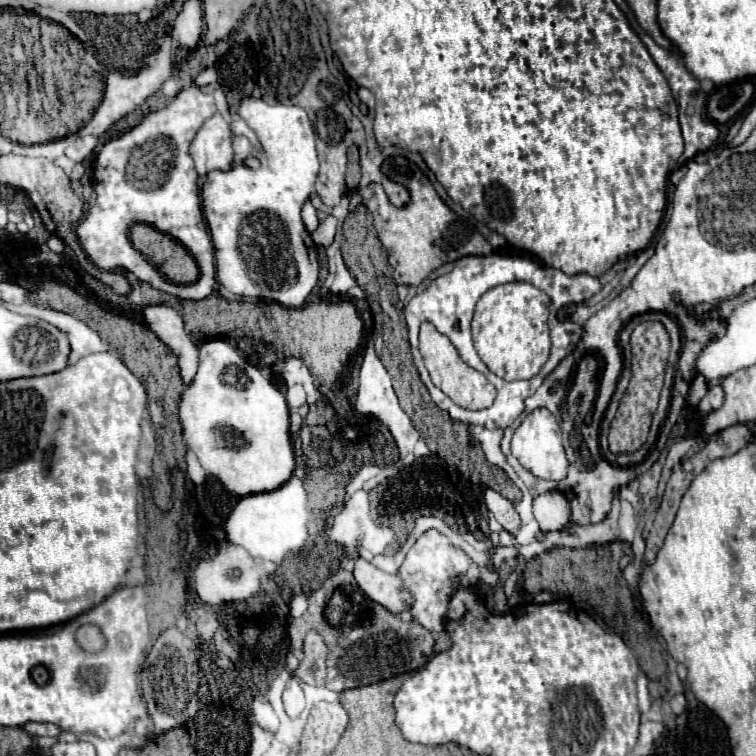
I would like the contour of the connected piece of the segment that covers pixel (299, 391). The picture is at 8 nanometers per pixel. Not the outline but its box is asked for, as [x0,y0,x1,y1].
[285,386,306,410]

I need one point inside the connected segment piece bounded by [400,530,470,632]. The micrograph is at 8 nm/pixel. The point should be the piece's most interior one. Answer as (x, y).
(429, 569)

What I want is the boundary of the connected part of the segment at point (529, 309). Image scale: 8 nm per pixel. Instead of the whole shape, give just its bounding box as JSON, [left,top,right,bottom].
[472,288,550,380]

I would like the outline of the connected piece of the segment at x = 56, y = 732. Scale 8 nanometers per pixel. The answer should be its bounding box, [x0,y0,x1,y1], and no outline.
[24,722,60,736]

